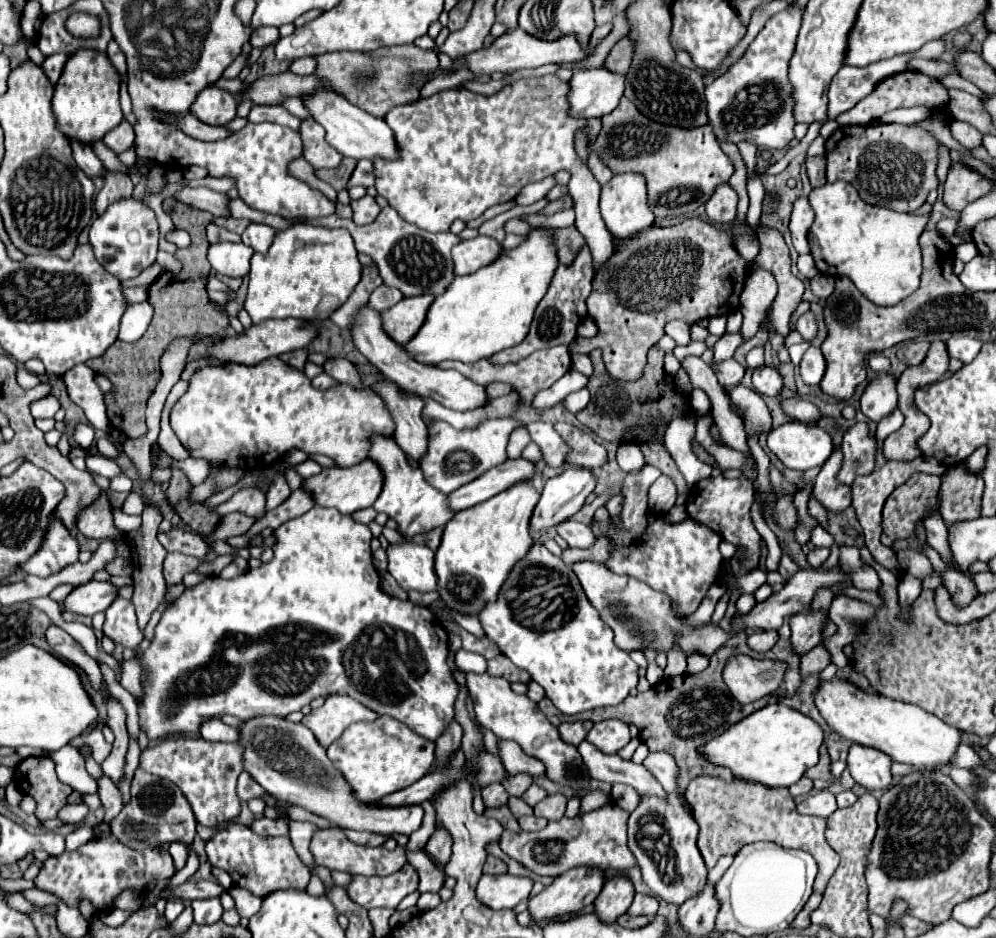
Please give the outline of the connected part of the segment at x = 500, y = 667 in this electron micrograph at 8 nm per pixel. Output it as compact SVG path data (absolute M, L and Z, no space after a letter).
M500 654L488 662L488 674L502 676L510 682L526 682L528 684L532 680L532 676L528 672L524 672L524 670L516 668L512 662L508 662L508 658L504 658L504 654Z

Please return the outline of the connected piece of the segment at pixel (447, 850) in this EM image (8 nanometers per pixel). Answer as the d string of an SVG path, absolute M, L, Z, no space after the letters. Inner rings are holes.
M436 830L428 844L426 844L426 854L440 866L446 866L450 856L452 856L452 836L446 830Z

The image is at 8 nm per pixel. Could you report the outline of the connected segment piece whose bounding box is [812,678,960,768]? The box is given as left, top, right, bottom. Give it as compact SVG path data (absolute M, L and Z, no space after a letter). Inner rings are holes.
M844 678L820 680L812 696L820 716L828 722L832 732L850 742L882 750L896 762L922 764L932 768L950 762L960 744L960 730L954 730L934 714L926 714L926 710L920 706L860 690Z

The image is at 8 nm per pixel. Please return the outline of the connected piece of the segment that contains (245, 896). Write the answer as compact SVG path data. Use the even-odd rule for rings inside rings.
M232 886L228 892L230 892L230 896L234 898L234 902L236 902L236 912L238 912L242 918L254 916L254 914L260 910L260 906L262 906L263 899L258 898L258 896L252 896L250 890Z

